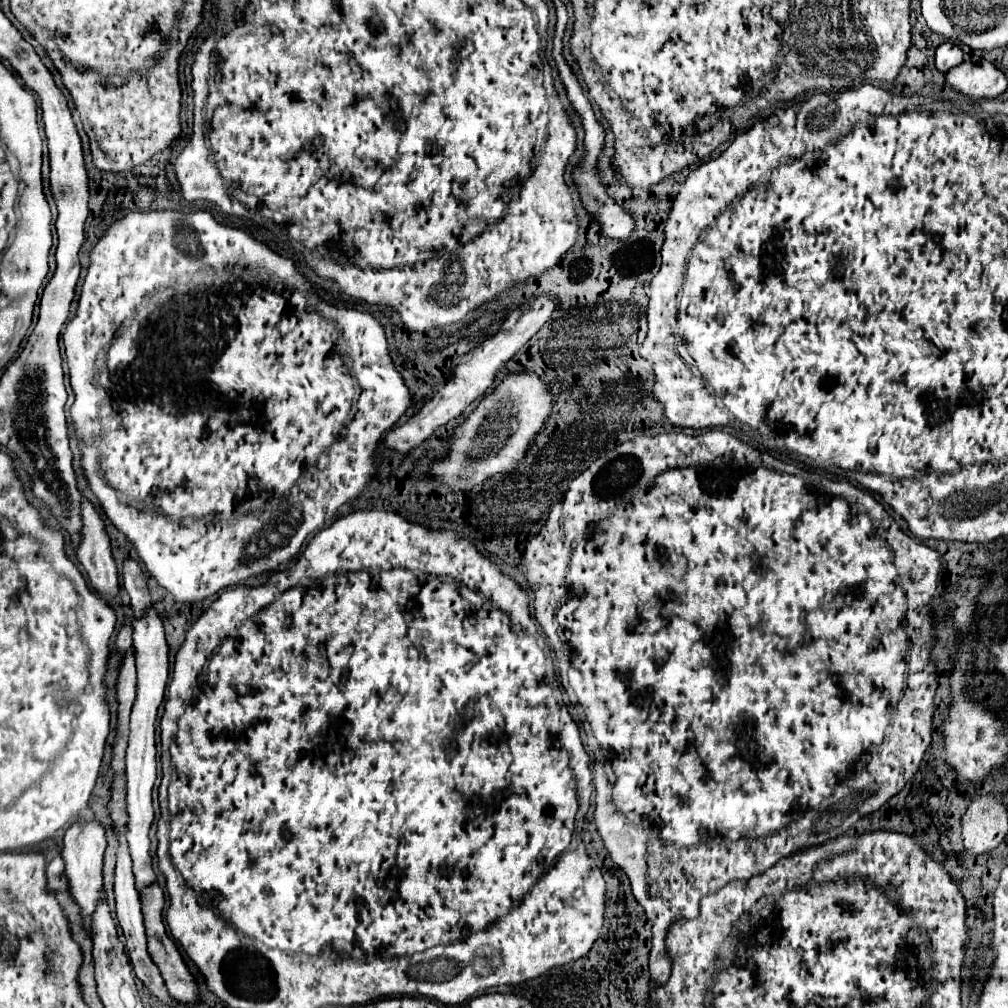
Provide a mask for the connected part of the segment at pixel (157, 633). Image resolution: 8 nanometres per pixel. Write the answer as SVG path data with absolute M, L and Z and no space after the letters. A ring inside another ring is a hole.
M155 608L147 610L147 616L143 620L133 622L135 636L133 636L133 648L135 648L135 666L137 666L137 696L131 708L131 724L129 724L129 746L127 746L127 842L133 858L133 874L135 874L135 886L137 890L143 890L147 884L157 882L157 876L153 872L153 860L151 860L151 840L149 830L155 818L153 812L153 784L155 784L155 772L157 772L157 760L155 760L155 720L157 710L163 700L163 692L167 686L167 674L169 674L169 658L167 658L167 642L163 634L163 624L155 612Z

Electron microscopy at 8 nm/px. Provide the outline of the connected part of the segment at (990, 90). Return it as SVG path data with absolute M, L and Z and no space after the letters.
M963 62L945 74L947 84L969 98L997 98L1007 88L1005 74L991 62Z

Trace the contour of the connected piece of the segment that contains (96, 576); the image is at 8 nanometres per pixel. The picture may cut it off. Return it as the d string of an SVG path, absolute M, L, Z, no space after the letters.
M83 498L83 522L85 522L83 544L79 548L77 558L83 564L85 572L89 574L93 588L101 596L117 598L121 594L121 584L115 560L111 556L109 536L93 504L85 498Z

